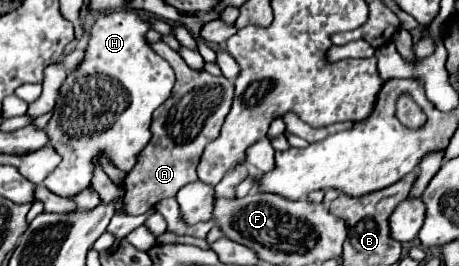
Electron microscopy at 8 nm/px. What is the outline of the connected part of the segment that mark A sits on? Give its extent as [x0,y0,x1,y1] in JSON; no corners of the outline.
[124,41,234,215]

